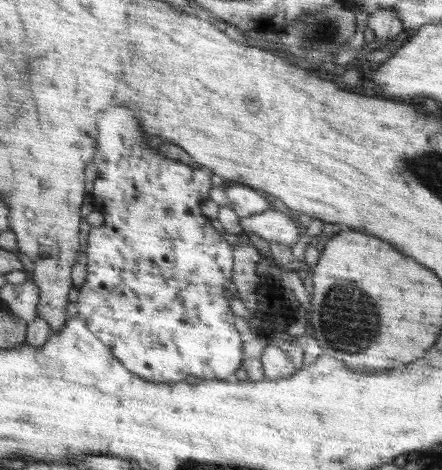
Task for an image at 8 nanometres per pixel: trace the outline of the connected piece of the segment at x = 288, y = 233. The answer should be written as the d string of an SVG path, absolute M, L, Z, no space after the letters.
M274 209L240 218L239 225L243 233L255 233L269 243L283 243L288 246L295 245L303 232L298 221L291 221L283 212Z

